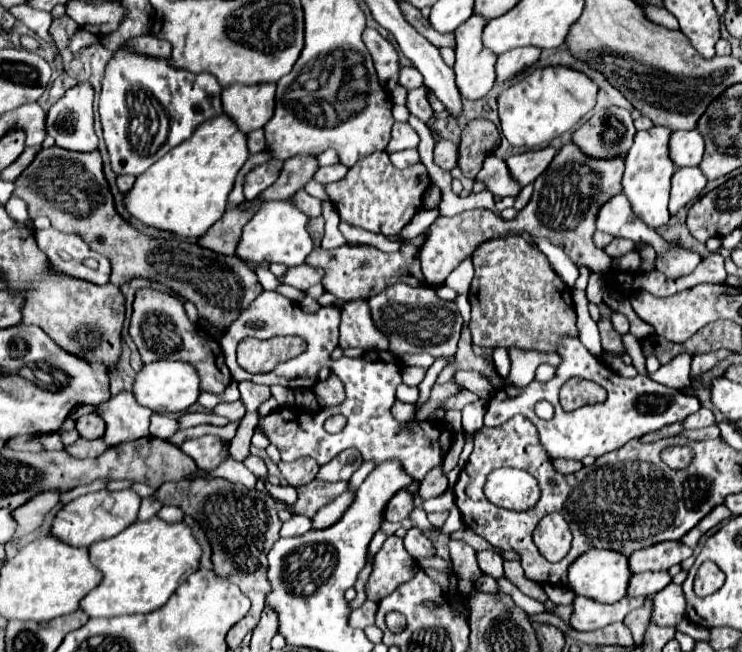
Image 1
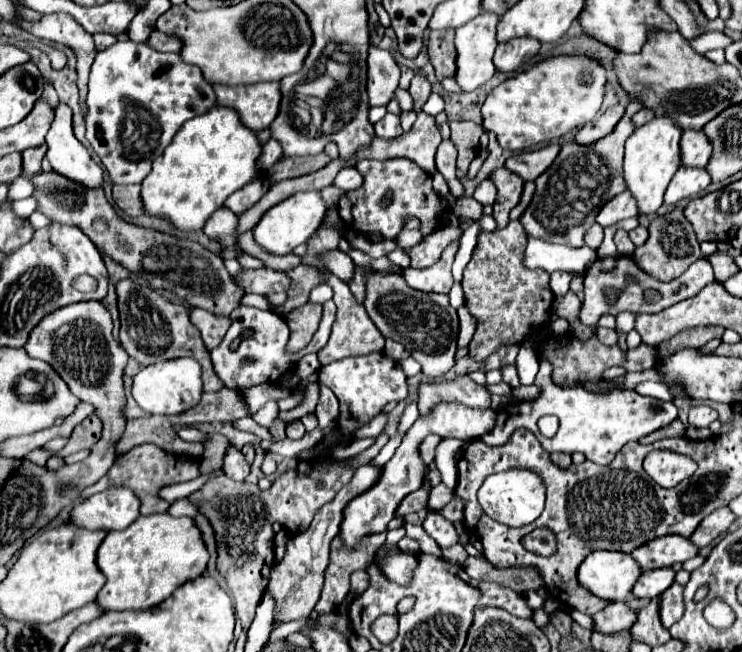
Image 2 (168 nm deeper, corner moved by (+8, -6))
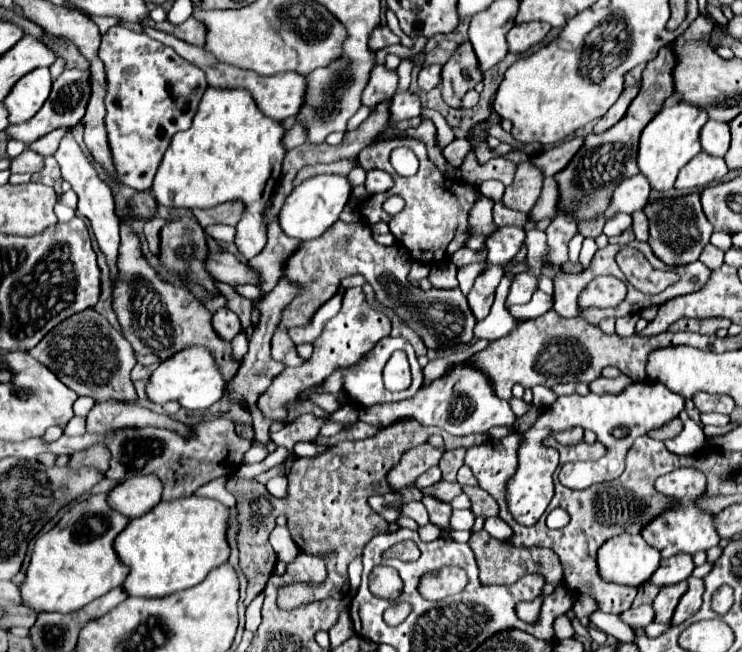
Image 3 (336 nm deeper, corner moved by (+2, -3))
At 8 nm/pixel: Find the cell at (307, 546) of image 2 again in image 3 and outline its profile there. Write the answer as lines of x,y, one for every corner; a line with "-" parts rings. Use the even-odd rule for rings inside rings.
428,443
414,447
412,451
404,451
404,455
400,457
400,463
396,463
396,467
392,467
392,471
388,471
388,485
394,491
408,487
410,483
416,481
418,475
422,475
430,467
438,465
440,457
442,457
442,451
434,449

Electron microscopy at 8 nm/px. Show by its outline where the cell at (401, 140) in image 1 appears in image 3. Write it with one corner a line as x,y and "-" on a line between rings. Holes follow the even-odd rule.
398,91
390,99
390,123
412,119
420,115
420,99
410,91

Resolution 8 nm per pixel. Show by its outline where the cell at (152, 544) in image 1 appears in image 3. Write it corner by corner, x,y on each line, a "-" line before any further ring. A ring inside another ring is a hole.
192,495
162,501
146,515
132,519
114,541
116,555
130,567
122,585
124,591
130,597
166,597
204,581
204,577
230,555
226,543
228,513
230,509
222,503

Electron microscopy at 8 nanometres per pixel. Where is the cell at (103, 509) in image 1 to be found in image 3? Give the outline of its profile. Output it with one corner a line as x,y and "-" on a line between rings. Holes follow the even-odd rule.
140,475
122,481
108,493
108,505
120,511
128,519
142,517
154,505
160,503
162,483
154,475

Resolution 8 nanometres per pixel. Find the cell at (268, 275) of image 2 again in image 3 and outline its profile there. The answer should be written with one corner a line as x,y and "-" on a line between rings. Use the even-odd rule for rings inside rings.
210,253
208,257
208,267
206,267
214,279
228,283
232,287
236,285
258,285
262,283
262,277
256,269
252,269
248,263
238,261
232,253

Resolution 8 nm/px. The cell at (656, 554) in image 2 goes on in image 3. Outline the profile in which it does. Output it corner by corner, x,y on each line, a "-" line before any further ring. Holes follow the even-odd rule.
682,503
678,509
670,509
662,513
658,519
654,519
644,531
642,531
644,541
648,541
650,547
656,547
662,555
662,559
678,555
678,553
688,553
694,555
698,551
706,551
710,547
716,547
720,543
720,535
714,529
712,515
700,513
694,503

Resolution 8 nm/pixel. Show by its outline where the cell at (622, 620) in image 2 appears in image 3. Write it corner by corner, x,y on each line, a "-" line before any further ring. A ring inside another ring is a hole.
640,605
640,607
630,607
628,611
620,613
620,619
630,625
630,627
646,627
654,619
654,609
650,605

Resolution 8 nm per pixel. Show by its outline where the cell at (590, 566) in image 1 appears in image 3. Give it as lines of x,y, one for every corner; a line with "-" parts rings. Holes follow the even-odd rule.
616,535
598,551
598,571
604,581
640,587
660,565
660,553
642,535

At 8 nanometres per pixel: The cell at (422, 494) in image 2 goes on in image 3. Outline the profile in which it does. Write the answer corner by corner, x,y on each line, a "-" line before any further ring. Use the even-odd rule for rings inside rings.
440,481
440,483
432,485
432,487
426,487
424,493
426,493
426,495
432,495
432,497
436,497
436,499
440,499
440,501
450,503
456,495
462,493
462,489
460,489
458,483
446,483
446,481

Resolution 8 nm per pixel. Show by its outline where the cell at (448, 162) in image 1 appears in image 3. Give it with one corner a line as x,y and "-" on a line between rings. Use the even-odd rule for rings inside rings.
454,139
450,145
444,147
444,157
452,167
460,167
468,151
470,151
468,139

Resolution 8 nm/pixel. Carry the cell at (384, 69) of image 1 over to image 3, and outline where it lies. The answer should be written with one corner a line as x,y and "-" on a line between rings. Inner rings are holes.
376,65
372,69
370,81
362,93
362,103
368,107
376,107
382,101
390,101
398,89
398,73
396,69
388,71
384,65

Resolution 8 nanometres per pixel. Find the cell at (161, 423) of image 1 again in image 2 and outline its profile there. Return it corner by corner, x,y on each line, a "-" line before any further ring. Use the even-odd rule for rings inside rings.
180,428
180,430
178,430
178,436
180,436
182,440
188,440
188,442
200,442
200,444
206,440
204,432
200,432
200,430
196,430
196,428

